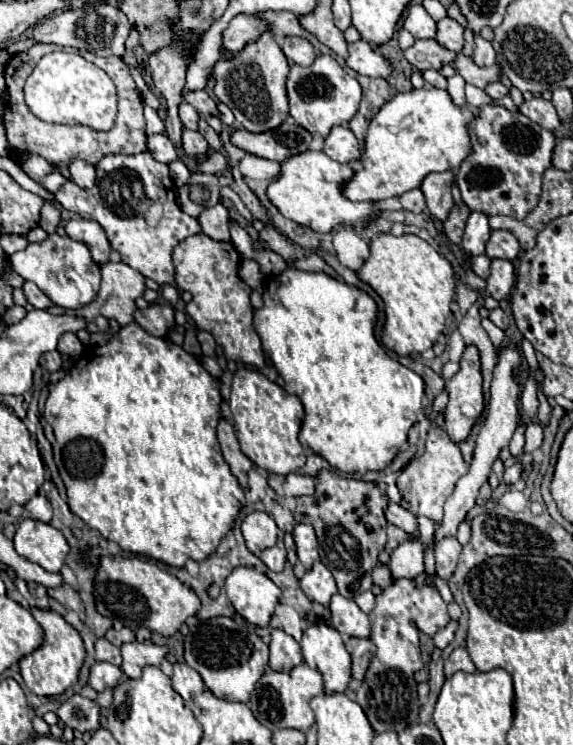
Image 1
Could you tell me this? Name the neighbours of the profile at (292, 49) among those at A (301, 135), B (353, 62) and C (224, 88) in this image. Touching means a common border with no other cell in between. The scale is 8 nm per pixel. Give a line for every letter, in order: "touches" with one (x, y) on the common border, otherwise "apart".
A: apart
B: apart
C: touches (285, 56)

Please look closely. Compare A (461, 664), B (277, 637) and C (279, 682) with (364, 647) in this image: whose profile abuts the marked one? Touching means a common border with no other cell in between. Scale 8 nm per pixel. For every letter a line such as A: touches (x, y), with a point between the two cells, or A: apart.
A: apart
B: apart
C: apart

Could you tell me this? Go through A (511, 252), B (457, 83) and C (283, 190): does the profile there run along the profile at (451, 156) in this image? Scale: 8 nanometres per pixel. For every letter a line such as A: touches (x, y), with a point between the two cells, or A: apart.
A: apart
B: touches (452, 99)
C: touches (351, 199)

